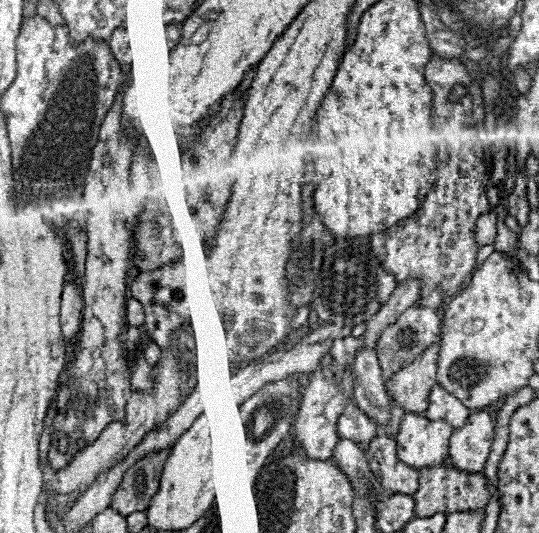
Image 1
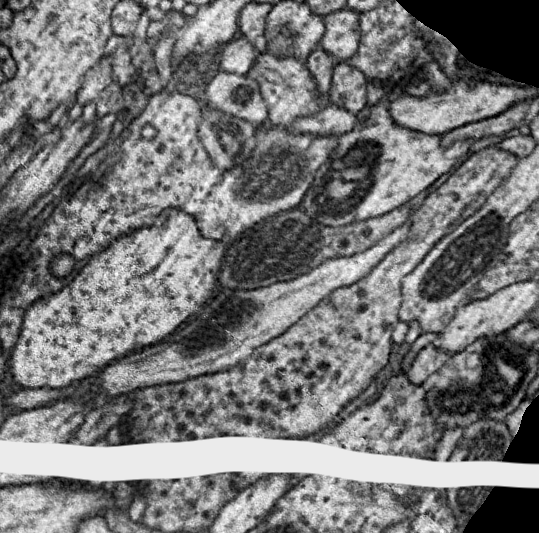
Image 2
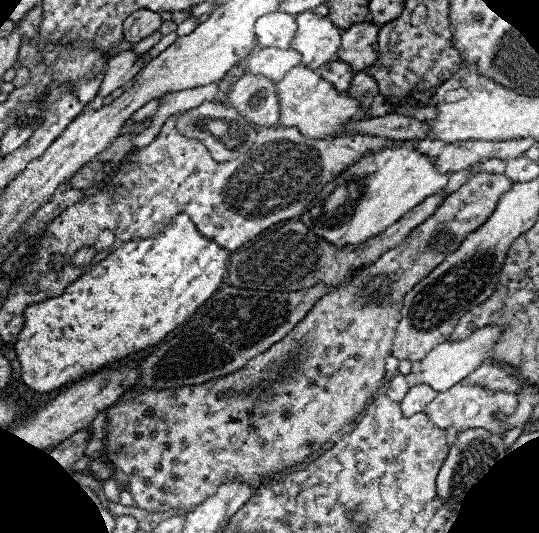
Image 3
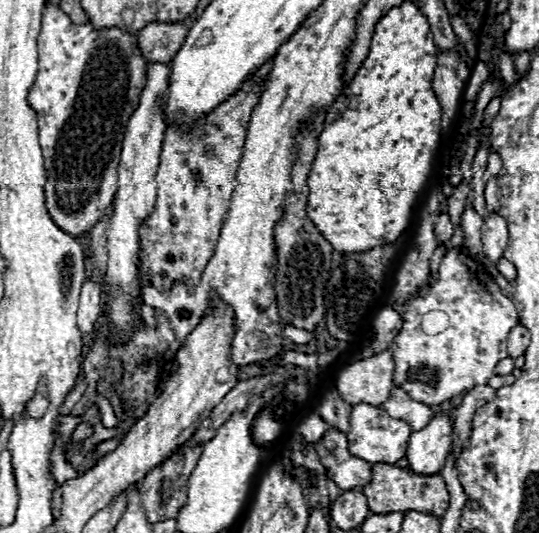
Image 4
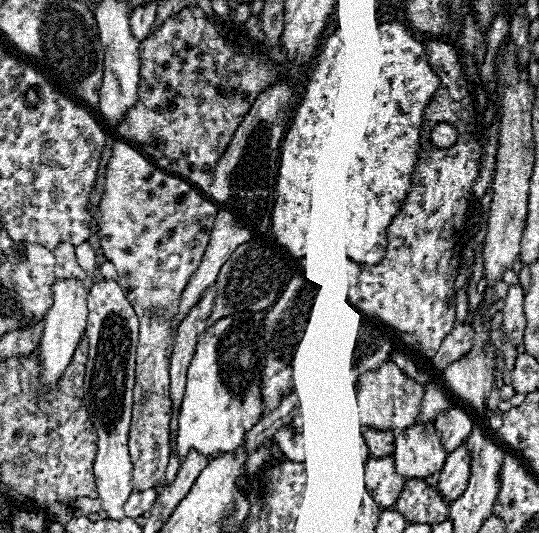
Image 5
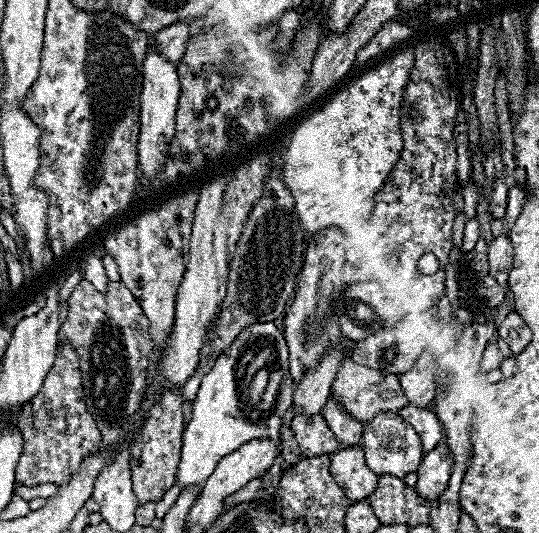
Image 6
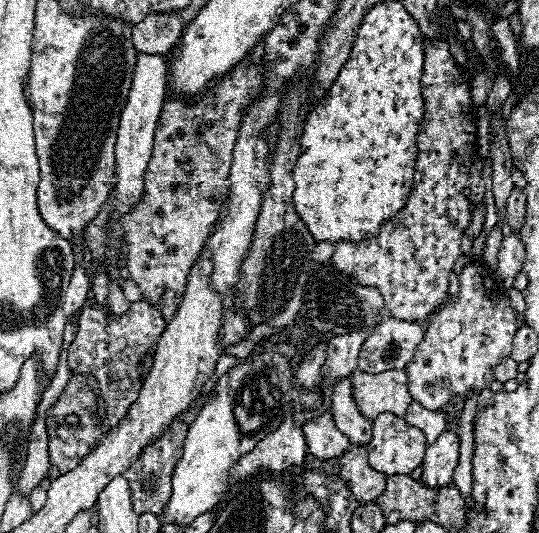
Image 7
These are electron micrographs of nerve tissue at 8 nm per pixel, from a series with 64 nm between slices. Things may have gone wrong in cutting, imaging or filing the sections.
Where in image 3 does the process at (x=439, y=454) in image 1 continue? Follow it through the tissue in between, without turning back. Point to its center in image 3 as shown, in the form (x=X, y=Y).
(x=318, y=40)

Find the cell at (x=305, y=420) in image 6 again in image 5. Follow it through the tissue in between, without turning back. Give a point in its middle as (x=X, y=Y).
(x=299, y=447)

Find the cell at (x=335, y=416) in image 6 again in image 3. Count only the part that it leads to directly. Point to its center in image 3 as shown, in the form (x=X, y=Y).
(x=338, y=73)

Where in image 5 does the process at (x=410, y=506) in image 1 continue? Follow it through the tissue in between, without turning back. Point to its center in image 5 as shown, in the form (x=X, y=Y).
(x=388, y=531)

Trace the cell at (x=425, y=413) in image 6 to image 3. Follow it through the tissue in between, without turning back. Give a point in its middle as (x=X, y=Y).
(x=276, y=28)

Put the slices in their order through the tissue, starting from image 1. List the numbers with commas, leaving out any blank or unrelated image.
1, 4, 7, 6, 2, 5, 3

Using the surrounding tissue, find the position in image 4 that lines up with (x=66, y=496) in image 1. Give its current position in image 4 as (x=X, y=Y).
(x=87, y=503)

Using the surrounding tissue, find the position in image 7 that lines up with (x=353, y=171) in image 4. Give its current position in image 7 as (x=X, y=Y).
(x=335, y=163)

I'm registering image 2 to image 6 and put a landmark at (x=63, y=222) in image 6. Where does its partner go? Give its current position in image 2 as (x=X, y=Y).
(x=399, y=446)

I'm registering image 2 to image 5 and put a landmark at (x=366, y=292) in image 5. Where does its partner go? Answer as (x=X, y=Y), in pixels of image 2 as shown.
(x=204, y=193)

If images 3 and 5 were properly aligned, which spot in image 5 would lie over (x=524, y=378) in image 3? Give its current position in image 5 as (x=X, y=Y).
(x=7, y=345)

